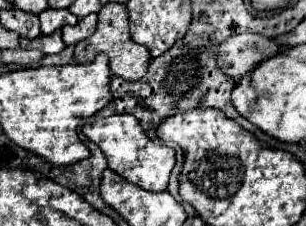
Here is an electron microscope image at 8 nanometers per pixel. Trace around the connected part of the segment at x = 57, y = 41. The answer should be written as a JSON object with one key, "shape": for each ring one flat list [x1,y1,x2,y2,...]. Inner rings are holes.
{"shape":[[55,31,55,33,51,33,51,35,39,35,35,41,39,41,37,43,37,49,39,51,43,51,43,53,61,53,63,49,65,49,65,43,63,43,62,33,61,31]]}

